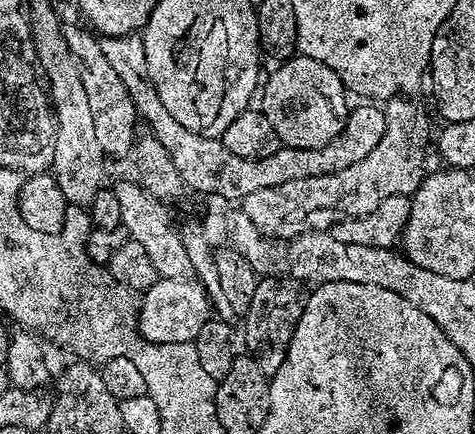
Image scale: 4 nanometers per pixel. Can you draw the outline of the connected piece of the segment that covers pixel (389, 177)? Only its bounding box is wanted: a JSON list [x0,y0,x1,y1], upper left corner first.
[241,97,430,237]

